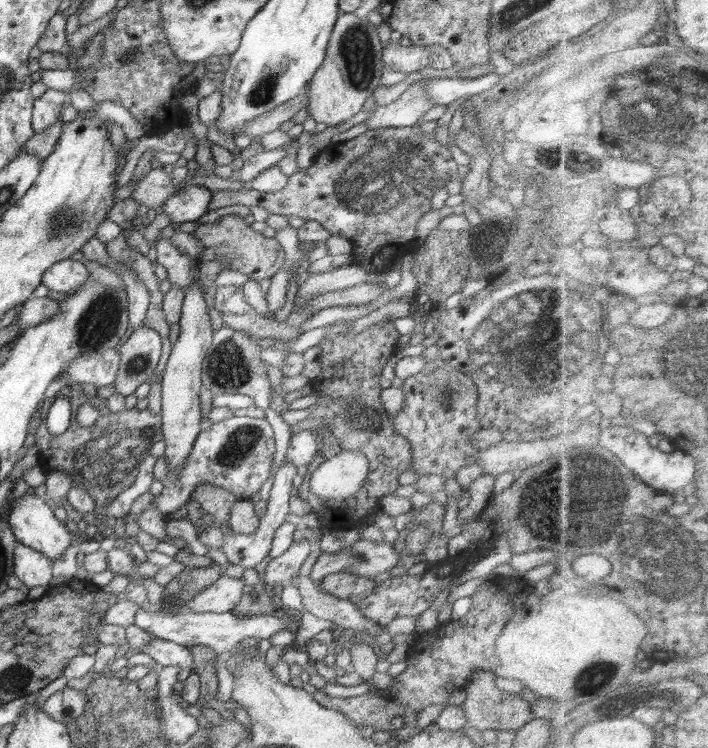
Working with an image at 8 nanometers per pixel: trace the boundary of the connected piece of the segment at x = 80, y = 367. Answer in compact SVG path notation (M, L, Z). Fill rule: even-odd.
M112 348L96 356L80 356L72 360L56 378L63 376L67 379L67 386L82 382L95 384L97 387L106 386L114 383L119 368L119 351Z

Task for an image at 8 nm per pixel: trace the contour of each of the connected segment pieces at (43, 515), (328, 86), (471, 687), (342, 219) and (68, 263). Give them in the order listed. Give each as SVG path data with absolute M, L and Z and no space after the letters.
M32 492L22 495L12 503L8 509L8 524L12 526L12 532L16 540L24 546L30 547L48 559L54 560L60 557L66 548L72 544L76 538L66 528L64 522L53 513L54 506L46 498L38 497Z
M340 12L329 38L326 56L307 84L309 117L316 123L334 127L362 111L364 103L373 96L372 93L381 82L381 72L384 70L384 61L380 60L382 50L382 40L378 37L377 24L371 23L368 18L358 18L354 13Z
M482 670L474 672L464 688L468 695L462 699L460 707L466 713L467 723L480 732L486 729L517 731L535 717L535 709L528 701L522 699L522 696L499 690L495 686L496 675L495 672L486 674Z
M405 127L405 128L382 128L374 131L368 131L357 138L348 140L347 142L330 143L326 149L319 150L319 154L315 157L314 163L307 170L302 169L299 172L293 174L289 178L286 178L286 187L279 192L259 192L258 190L252 190L249 188L242 190L218 190L213 192L211 202L209 203L207 211L220 209L233 205L244 205L246 207L257 206L263 208L271 214L278 214L280 216L299 217L304 221L316 220L322 224L328 232L343 236L346 240L349 240L352 244L353 261L350 266L360 266L364 268L369 274L382 274L384 271L388 272L392 269L394 262L411 252L415 248L416 240L416 224L418 224L419 218L431 210L431 199L436 190L444 187L448 180L452 179L452 176L458 175L458 164L453 160L453 156L448 146L442 146L439 142L435 142L431 137L424 136L418 127Z
M68 259L52 264L52 267L44 272L41 283L48 287L48 290L70 293L80 288L80 285L88 282L91 278L90 272L84 264Z

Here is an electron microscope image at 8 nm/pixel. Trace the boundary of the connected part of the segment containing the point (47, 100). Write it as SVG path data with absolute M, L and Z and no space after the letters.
M48 87L33 106L32 127L36 134L54 126L61 118L61 111L69 102L68 94Z

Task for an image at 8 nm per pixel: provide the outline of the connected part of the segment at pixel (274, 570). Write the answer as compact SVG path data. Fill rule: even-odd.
M301 540L294 542L282 555L272 559L264 570L264 582L268 588L290 584L292 575L299 572L308 554L310 554L310 544Z

